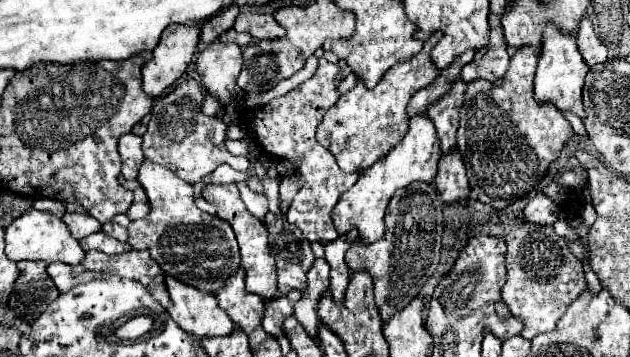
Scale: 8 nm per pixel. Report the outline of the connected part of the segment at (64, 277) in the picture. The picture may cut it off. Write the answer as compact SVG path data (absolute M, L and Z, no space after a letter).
M53 262L49 264L49 276L55 282L55 286L59 288L59 292L67 292L71 290L71 286L77 284L77 276L79 276L79 266L67 266L61 262Z

